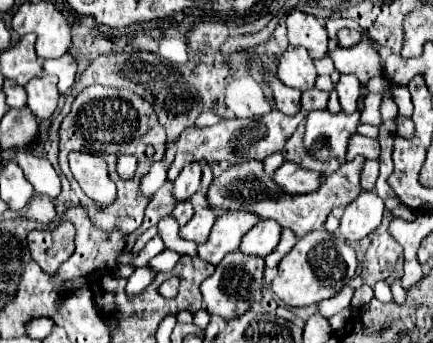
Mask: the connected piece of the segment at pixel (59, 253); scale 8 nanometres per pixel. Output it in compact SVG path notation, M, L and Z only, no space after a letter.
M62 221L58 227L48 231L32 231L28 235L28 249L32 259L46 271L52 273L74 253L76 229L70 221Z

